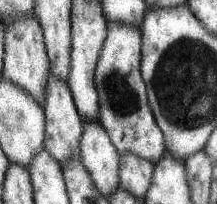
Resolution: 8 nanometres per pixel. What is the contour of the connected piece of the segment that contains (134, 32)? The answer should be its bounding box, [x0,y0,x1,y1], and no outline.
[93,20,165,163]

